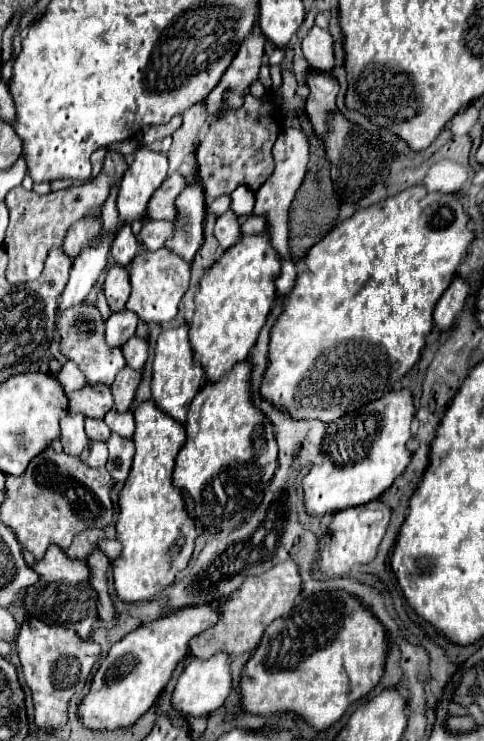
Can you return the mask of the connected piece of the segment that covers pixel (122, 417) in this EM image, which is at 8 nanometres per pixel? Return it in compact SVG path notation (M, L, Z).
M112 409L112 411L106 413L104 423L110 427L112 433L118 433L120 437L126 437L126 439L132 439L132 433L136 431L136 423L134 423L132 411L128 411L128 413L116 413Z

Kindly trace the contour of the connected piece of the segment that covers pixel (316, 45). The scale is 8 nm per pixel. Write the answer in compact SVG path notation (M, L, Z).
M314 25L312 31L302 41L302 51L312 71L322 71L322 73L334 71L336 59L332 51L332 37L328 31Z

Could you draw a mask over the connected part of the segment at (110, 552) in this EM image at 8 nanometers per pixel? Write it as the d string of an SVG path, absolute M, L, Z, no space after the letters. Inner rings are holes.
M104 539L104 541L100 541L100 551L102 551L110 561L116 561L116 559L120 557L122 545L120 545L116 539Z

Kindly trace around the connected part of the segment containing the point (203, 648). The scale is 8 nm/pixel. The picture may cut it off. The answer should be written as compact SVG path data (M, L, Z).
M284 561L260 577L248 577L248 581L240 585L238 593L232 593L230 599L224 599L220 603L220 621L190 641L190 655L198 659L208 659L218 651L228 651L230 655L252 653L260 645L266 627L284 613L288 613L300 593L302 579L296 561Z

